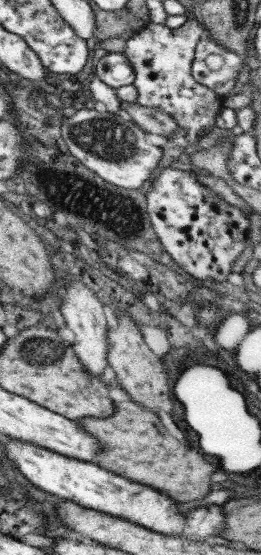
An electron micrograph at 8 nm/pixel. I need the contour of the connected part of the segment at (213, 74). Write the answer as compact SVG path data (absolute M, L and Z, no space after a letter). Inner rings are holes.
M205 36L196 46L192 62L192 76L197 83L212 89L221 97L227 97L235 87L241 68L245 65L245 60L239 58L235 53L216 45ZM209 55L219 55L221 57L221 65L211 69L207 65L207 57Z

